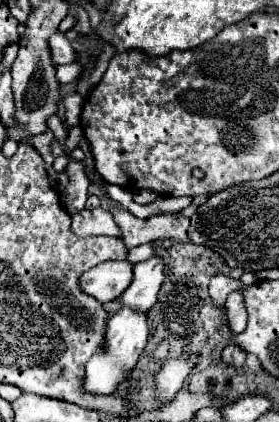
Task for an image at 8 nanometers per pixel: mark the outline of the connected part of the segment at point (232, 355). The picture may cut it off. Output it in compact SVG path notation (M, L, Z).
M228 344L222 352L222 360L228 364L234 364L234 366L242 366L246 360L246 352L240 350L240 346L236 346L236 344Z

